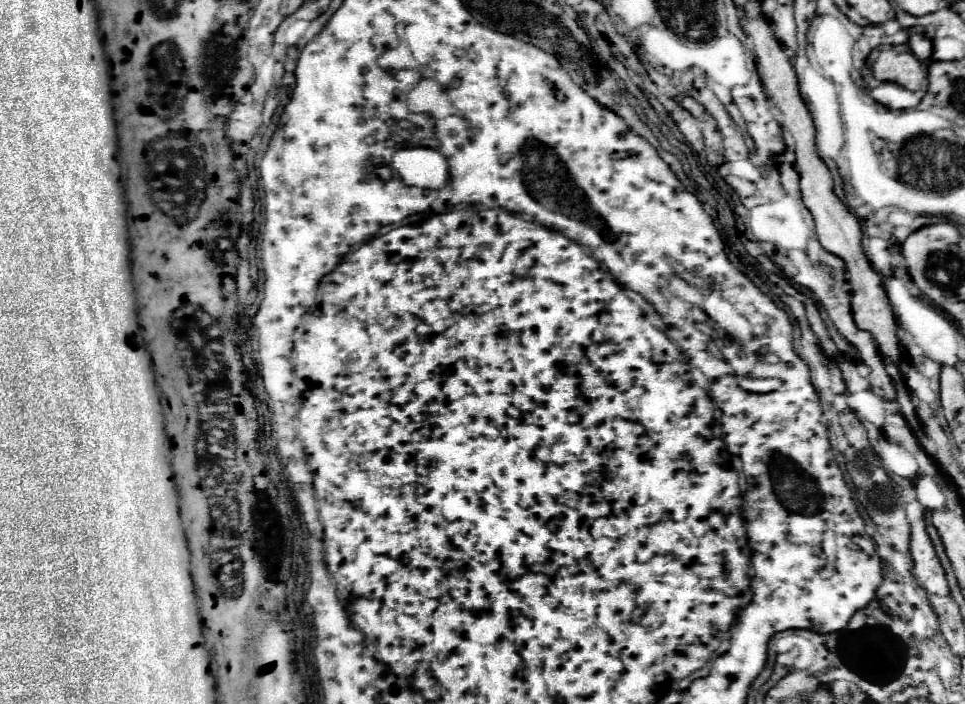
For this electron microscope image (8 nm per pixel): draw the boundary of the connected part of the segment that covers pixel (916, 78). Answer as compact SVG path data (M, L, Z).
M883 49L871 71L875 79L897 83L909 91L919 91L927 77L927 67L913 53L897 49Z

